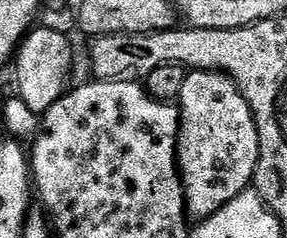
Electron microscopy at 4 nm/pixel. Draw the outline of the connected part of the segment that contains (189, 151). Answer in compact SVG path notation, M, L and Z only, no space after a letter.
M193 70L182 84L178 99L180 108L180 131L176 137L176 164L180 167L180 179L184 185L184 203L189 219L203 220L214 216L218 208L226 208L234 196L249 189L256 176L256 165L260 155L258 128L252 115L250 104L225 74L216 74L213 70Z

